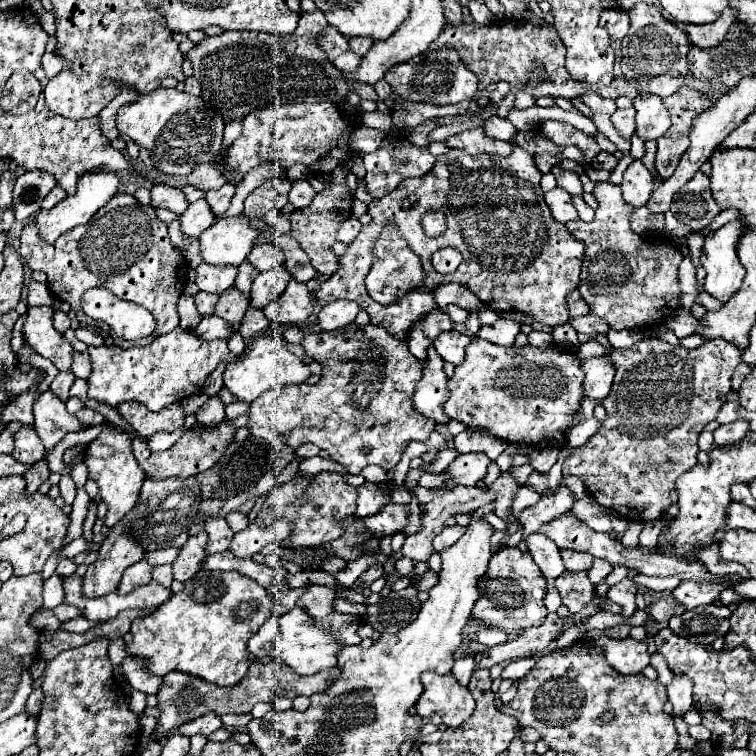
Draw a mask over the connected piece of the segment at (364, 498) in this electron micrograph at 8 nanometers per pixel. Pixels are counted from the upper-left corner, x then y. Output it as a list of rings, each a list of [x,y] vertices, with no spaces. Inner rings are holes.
[[[363,484],[357,488],[359,490],[359,498],[357,498],[357,508],[353,512],[353,516],[373,516],[381,510],[381,506],[385,506],[389,502],[389,494],[391,494],[391,486],[387,488],[379,488],[379,484]]]

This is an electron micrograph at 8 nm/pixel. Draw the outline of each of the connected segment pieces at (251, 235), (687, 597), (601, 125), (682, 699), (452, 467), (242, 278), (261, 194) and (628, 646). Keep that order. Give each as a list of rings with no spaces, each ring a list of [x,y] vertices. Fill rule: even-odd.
[[[243,214],[221,218],[199,236],[201,258],[211,266],[239,266],[257,236],[259,232],[247,224]]]
[[[686,580],[682,581],[671,594],[678,602],[683,604],[687,610],[693,610],[701,606],[701,604],[713,602],[713,598],[717,598],[719,592],[728,587],[728,585],[721,582],[705,580],[696,582],[694,580]]]
[[[585,92],[583,96],[581,96],[581,100],[593,110],[593,122],[597,124],[597,128],[619,148],[619,152],[623,152],[625,156],[629,156],[629,152],[631,152],[631,142],[629,140],[625,140],[625,138],[621,138],[619,136],[619,132],[613,128],[613,124],[611,124],[611,120],[609,120],[609,116],[615,112],[615,102],[611,100],[611,98],[603,98],[603,96],[599,96],[599,94],[595,94],[595,92]]]
[[[675,676],[669,684],[667,684],[667,692],[669,692],[669,702],[675,708],[673,716],[683,716],[691,706],[693,706],[693,684],[689,684],[687,676]]]
[[[483,454],[457,456],[445,470],[449,474],[447,484],[443,484],[439,488],[451,490],[453,486],[473,486],[473,484],[477,484],[479,480],[485,478],[489,462],[491,460],[487,456],[483,456]]]
[[[247,260],[239,266],[239,274],[237,274],[237,280],[235,280],[235,286],[241,290],[241,292],[245,292],[245,294],[249,294],[251,292],[251,282],[253,282],[253,278],[259,274],[259,270],[257,268],[253,268],[253,264],[247,264]]]
[[[287,178],[263,182],[257,190],[253,190],[245,198],[245,210],[243,210],[243,214],[263,218],[273,208],[281,210],[289,202],[289,198],[287,198],[289,190],[291,190],[291,182]]]
[[[589,630],[587,638],[605,650],[607,662],[619,674],[641,674],[649,666],[649,652],[645,642],[633,638],[613,640],[607,638],[601,630]]]

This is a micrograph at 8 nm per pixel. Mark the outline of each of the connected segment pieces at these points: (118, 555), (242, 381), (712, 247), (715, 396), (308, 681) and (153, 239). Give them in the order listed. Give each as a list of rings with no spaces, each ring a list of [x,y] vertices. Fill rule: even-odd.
[[[137,504],[117,526],[113,526],[109,530],[107,540],[99,548],[99,558],[87,568],[87,574],[83,576],[83,596],[97,598],[97,596],[105,596],[109,592],[115,592],[121,584],[121,572],[125,572],[125,568],[129,568],[129,564],[137,564],[137,560],[141,560],[143,550],[139,548],[139,544],[133,540],[133,536],[125,528],[129,528],[131,520],[135,520],[143,512],[145,512],[145,504]]]
[[[257,338],[247,344],[245,352],[231,364],[227,364],[223,380],[225,388],[235,396],[235,400],[253,402],[265,390],[281,390],[287,384],[301,384],[311,376],[307,364],[303,364],[295,354],[287,350],[287,346],[275,338]]]
[[[731,220],[723,228],[715,230],[713,236],[705,238],[701,252],[701,266],[707,272],[705,292],[723,304],[737,292],[737,288],[741,288],[745,276],[745,268],[741,268],[735,248],[743,228],[741,220]]]
[[[643,338],[633,348],[613,350],[607,354],[607,358],[611,358],[617,368],[613,388],[603,400],[607,418],[601,430],[589,438],[587,444],[575,448],[573,456],[565,460],[562,473],[579,476],[597,504],[617,512],[625,520],[657,520],[669,506],[678,501],[675,491],[677,477],[697,464],[697,436],[701,428],[717,418],[717,412],[725,404],[727,392],[731,390],[733,370],[741,362],[741,352],[735,344],[721,338],[707,340],[695,350],[671,346],[661,338]],[[675,428],[691,428],[693,432],[683,430],[683,434],[675,436],[679,440],[671,440]]]
[[[255,662],[255,664],[251,664],[251,668],[245,674],[245,680],[241,680],[241,684],[235,684],[233,688],[217,688],[215,684],[205,684],[205,680],[197,680],[197,676],[171,672],[169,676],[163,678],[163,686],[157,694],[161,718],[157,720],[153,736],[151,738],[141,738],[139,748],[145,748],[149,744],[149,740],[153,740],[153,738],[161,740],[171,730],[179,728],[181,724],[189,722],[197,716],[203,716],[207,712],[217,712],[219,716],[223,716],[223,714],[245,714],[245,712],[251,712],[251,708],[257,702],[273,702],[279,696],[287,696],[287,698],[313,696],[317,692],[323,692],[325,686],[327,686],[327,678],[333,678],[337,674],[339,674],[339,668],[331,668],[331,670],[313,674],[313,676],[297,676],[285,664],[279,664],[279,662],[257,664]]]
[[[131,194],[113,196],[109,204],[95,212],[89,224],[71,228],[55,244],[43,242],[31,222],[23,228],[19,254],[31,270],[43,270],[47,274],[51,294],[61,302],[69,302],[81,322],[87,320],[81,310],[81,296],[87,288],[103,286],[121,300],[147,308],[155,316],[155,332],[137,342],[115,338],[115,344],[121,348],[147,346],[155,336],[167,334],[179,326],[177,300],[185,286],[185,274],[189,268],[187,260],[171,244],[167,224],[157,218],[153,206],[137,202]]]

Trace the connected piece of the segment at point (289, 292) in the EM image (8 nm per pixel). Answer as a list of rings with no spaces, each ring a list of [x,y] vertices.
[[[291,280],[285,292],[265,308],[267,318],[283,326],[301,326],[311,312],[313,296],[309,288],[297,280]]]

